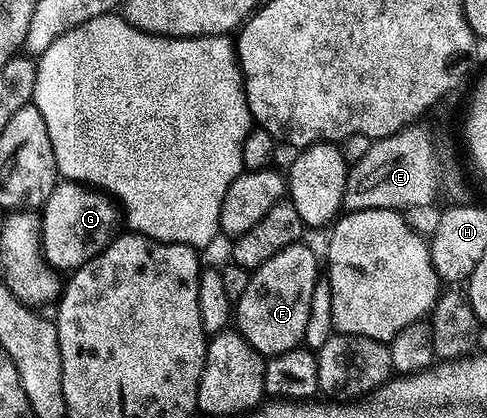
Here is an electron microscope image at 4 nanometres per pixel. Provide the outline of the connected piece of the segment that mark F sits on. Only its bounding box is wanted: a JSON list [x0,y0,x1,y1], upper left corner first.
[234,241,322,356]

